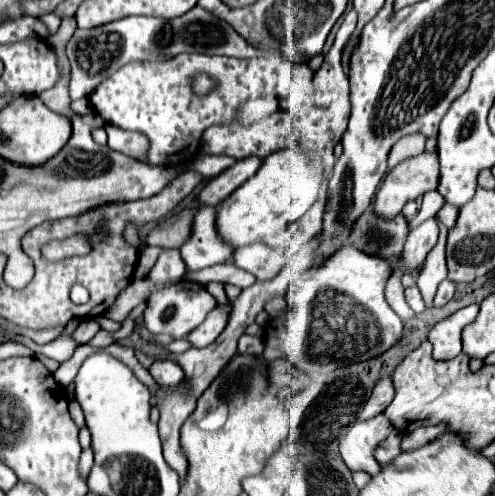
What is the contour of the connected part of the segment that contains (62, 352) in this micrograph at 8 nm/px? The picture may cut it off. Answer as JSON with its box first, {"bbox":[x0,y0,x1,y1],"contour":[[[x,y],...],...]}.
{"bbox":[17,336,78,363],"contour":[[[19,336],[17,342],[27,346],[34,353],[43,354],[59,363],[70,358],[78,345],[71,336],[60,336],[45,345],[38,345],[25,336]]]}

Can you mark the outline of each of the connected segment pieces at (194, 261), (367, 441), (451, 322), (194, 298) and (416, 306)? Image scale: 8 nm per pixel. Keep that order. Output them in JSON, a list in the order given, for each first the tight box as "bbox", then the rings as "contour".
[{"bbox":[180,204,234,270],"contour":[[[202,204],[192,220],[192,232],[188,240],[180,246],[180,254],[188,266],[188,270],[202,270],[214,264],[228,262],[234,254],[220,234],[214,228],[216,224],[216,208]]]},{"bbox":[340,414,394,476],"contour":[[[384,414],[356,422],[348,434],[340,440],[340,456],[352,472],[368,472],[370,476],[380,472],[374,458],[374,448],[391,433],[394,427]]]},{"bbox":[428,306,478,360],"contour":[[[466,306],[452,316],[436,322],[428,332],[428,340],[432,342],[432,358],[434,360],[450,360],[462,352],[462,328],[474,320],[478,314],[478,306]]]},{"bbox":[144,282,216,338],"contour":[[[180,282],[176,286],[164,288],[150,296],[148,308],[144,312],[144,324],[152,334],[170,334],[174,338],[186,338],[194,328],[198,328],[206,314],[216,306],[216,298],[196,282]]]},{"bbox":[404,286,426,314],"contour":[[[410,286],[408,290],[404,290],[404,294],[406,294],[406,302],[408,302],[408,306],[410,306],[416,314],[426,310],[426,304],[424,304],[424,298],[422,298],[418,286]]]}]

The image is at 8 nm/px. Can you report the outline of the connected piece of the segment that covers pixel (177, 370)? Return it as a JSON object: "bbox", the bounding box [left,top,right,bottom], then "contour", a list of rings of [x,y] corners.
{"bbox":[150,360,184,386],"contour":[[[156,360],[150,366],[150,374],[158,384],[164,384],[164,386],[178,384],[180,380],[184,380],[184,370],[172,360]]]}

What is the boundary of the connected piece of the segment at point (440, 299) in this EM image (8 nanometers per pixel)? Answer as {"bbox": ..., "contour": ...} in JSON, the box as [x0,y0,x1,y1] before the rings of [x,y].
{"bbox":[434,280,454,306],"contour":[[[444,280],[440,282],[436,294],[434,294],[434,306],[444,306],[446,302],[450,302],[454,296],[454,282],[450,280]]]}

